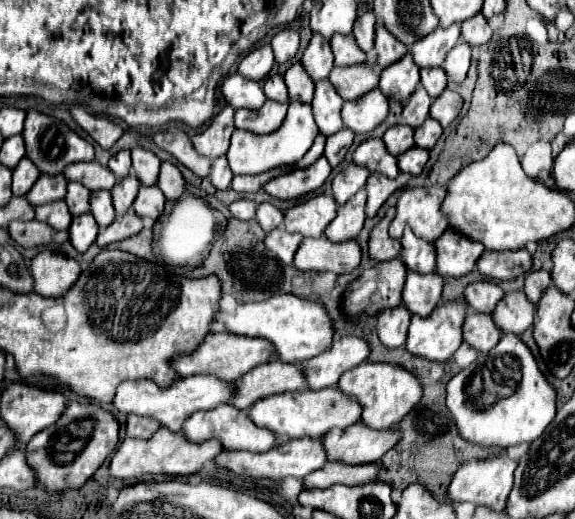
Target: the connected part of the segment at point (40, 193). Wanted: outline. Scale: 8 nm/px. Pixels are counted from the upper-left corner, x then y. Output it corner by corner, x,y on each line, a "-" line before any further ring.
42,173
38,177
38,181
34,183
34,187
30,189
30,193
26,195
26,199
36,207
64,199
66,197
66,185
68,185
68,181
62,173
58,173
54,177
46,177
46,173

